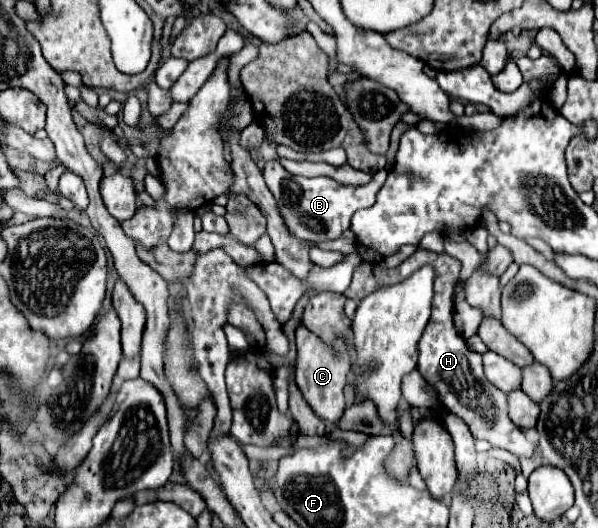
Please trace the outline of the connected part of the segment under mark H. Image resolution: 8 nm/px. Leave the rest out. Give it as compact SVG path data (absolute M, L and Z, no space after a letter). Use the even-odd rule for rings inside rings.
M417 249L409 257L409 261L403 261L395 269L383 269L379 265L371 265L371 263L363 261L355 269L353 281L351 281L349 289L345 291L345 295L349 299L363 299L369 293L369 277L407 277L409 275L409 263L421 263L421 265L433 263L433 267L435 267L433 311L431 311L431 319L429 319L429 323L427 323L427 327L421 335L421 341L419 341L417 369L421 371L425 381L437 391L439 401L443 403L443 407L469 425L471 435L475 439L485 439L493 447L511 451L517 457L531 457L533 451L535 451L535 445L509 419L509 415L507 415L507 395L487 381L487 377L483 375L481 355L471 351L465 345L465 339L457 333L457 329L453 325L453 289L455 289L459 271L461 271L461 261L449 257L447 253L437 255L437 253L431 253L431 251L425 251L425 249Z

